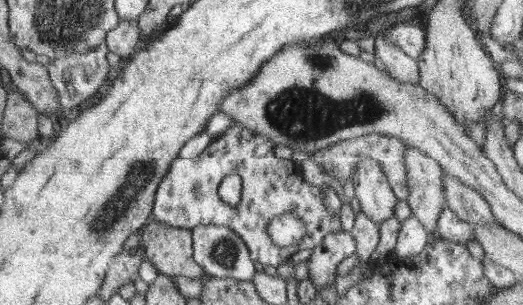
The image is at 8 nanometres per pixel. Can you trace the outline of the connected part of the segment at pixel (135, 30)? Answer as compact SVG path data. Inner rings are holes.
M121 20L117 29L110 31L106 44L111 52L126 60L142 46L142 31L137 22Z

